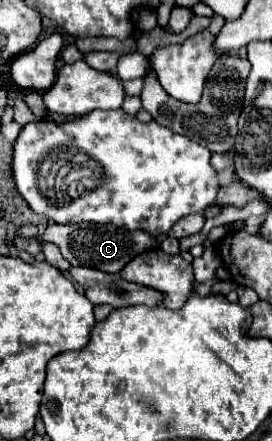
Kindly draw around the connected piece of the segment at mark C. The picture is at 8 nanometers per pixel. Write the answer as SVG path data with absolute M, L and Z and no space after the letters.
M50 224L40 238L28 240L26 242L26 252L36 256L40 250L40 242L52 242L60 248L62 256L72 264L72 266L86 266L86 268L96 268L108 274L116 274L130 262L134 256L142 254L142 250L150 250L156 246L156 240L146 234L146 232L130 232L126 228L116 228L116 226L98 226L98 224Z

